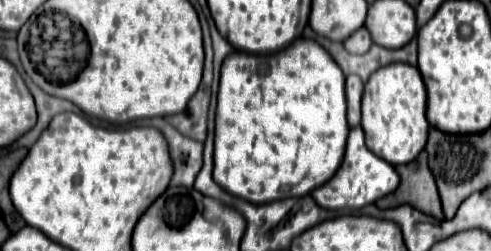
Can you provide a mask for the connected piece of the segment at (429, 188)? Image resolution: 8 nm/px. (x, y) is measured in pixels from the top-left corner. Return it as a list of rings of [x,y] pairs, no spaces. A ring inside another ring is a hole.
[[[421,153],[415,161],[395,169],[401,177],[401,185],[397,187],[395,193],[379,199],[377,207],[389,209],[407,203],[419,211],[425,211],[425,215],[431,215],[435,219],[445,219],[437,185],[433,181],[433,173],[427,167],[427,153]]]

